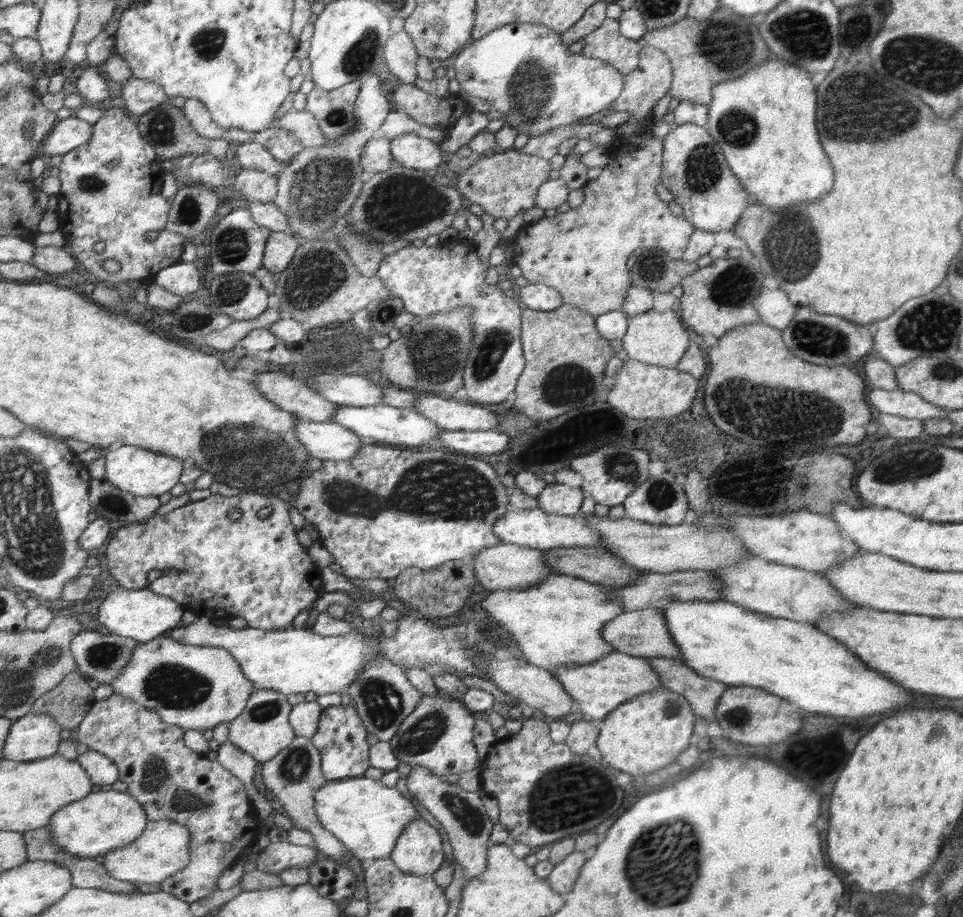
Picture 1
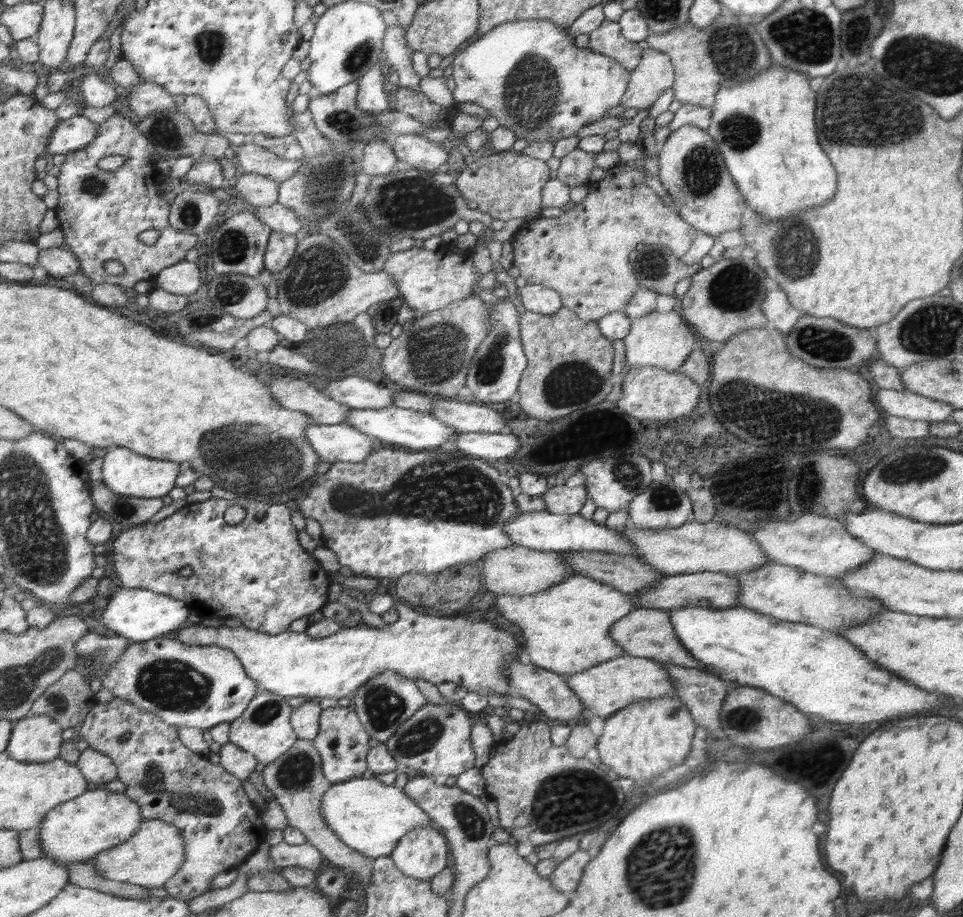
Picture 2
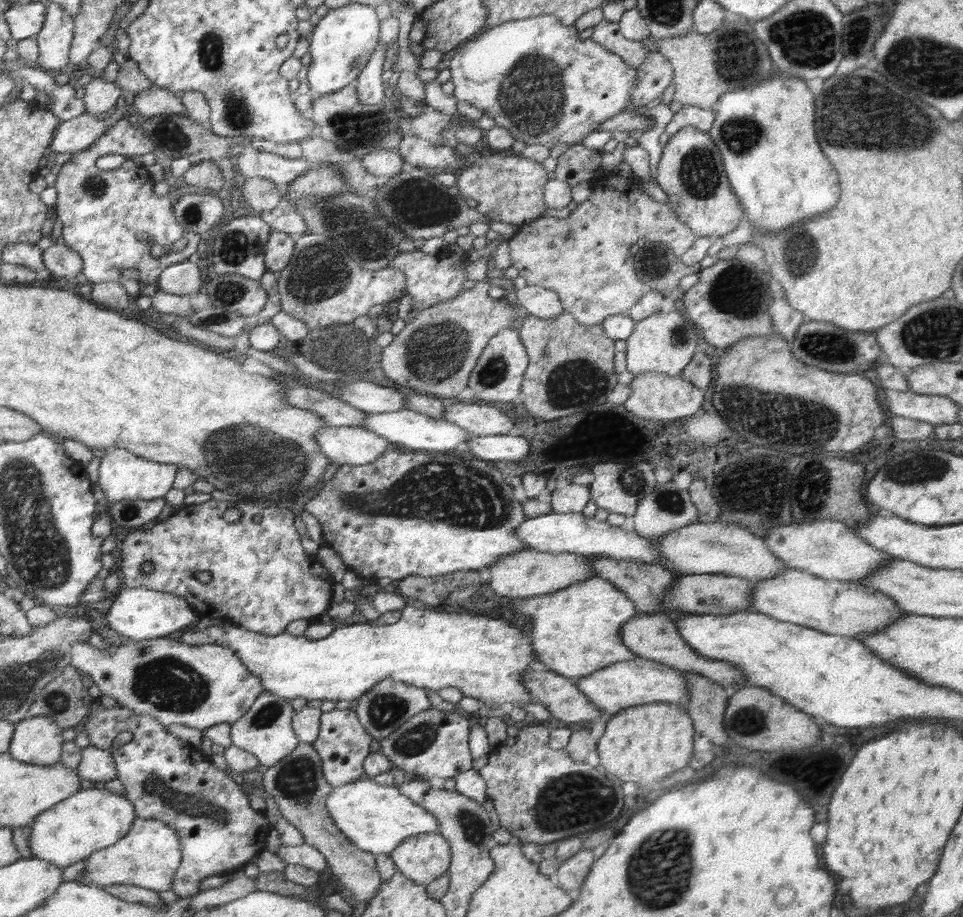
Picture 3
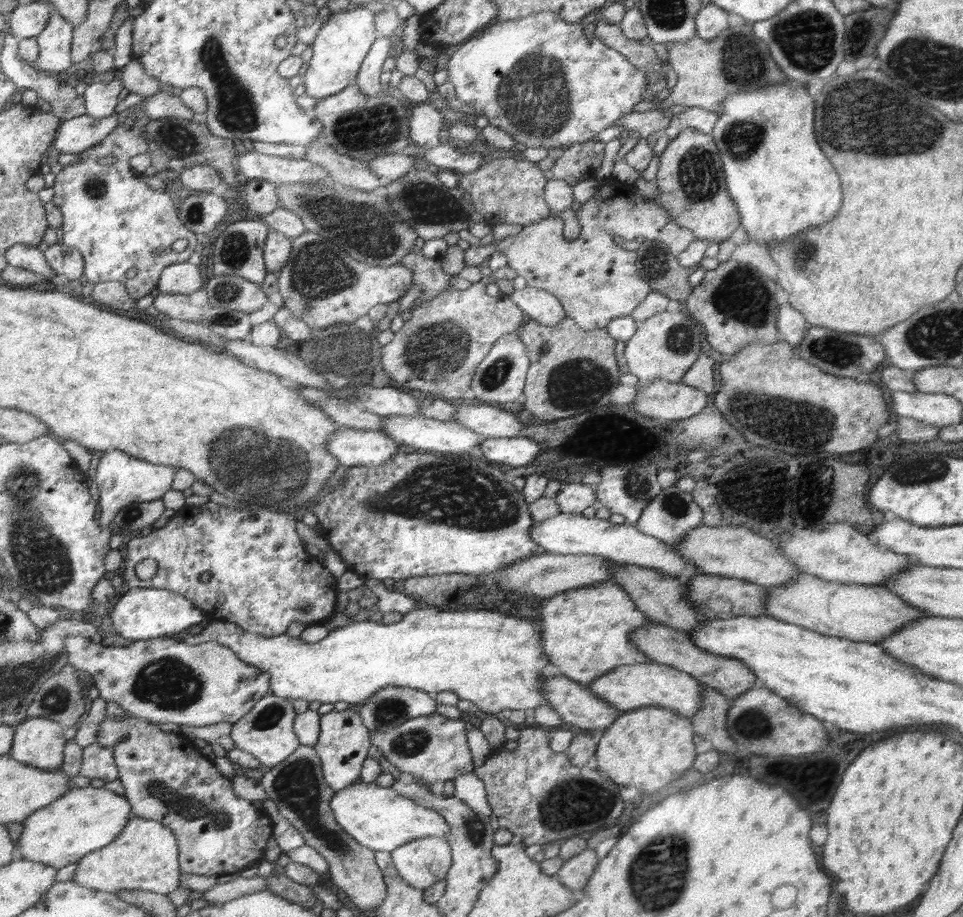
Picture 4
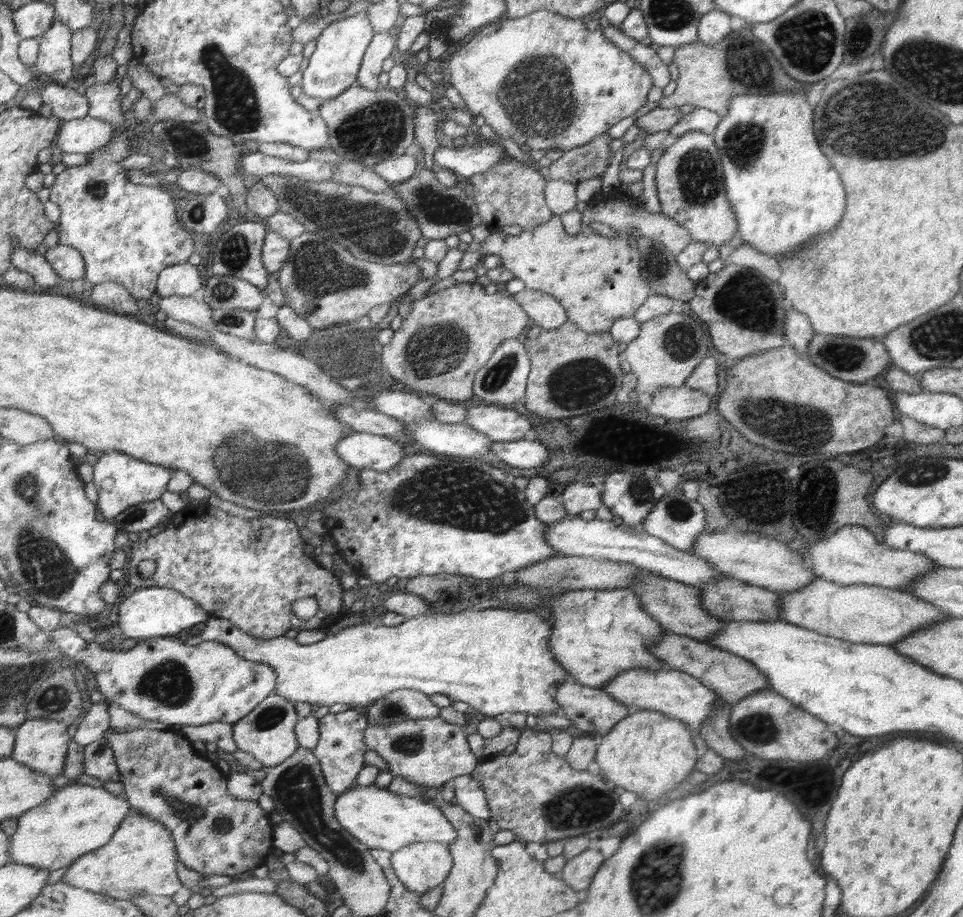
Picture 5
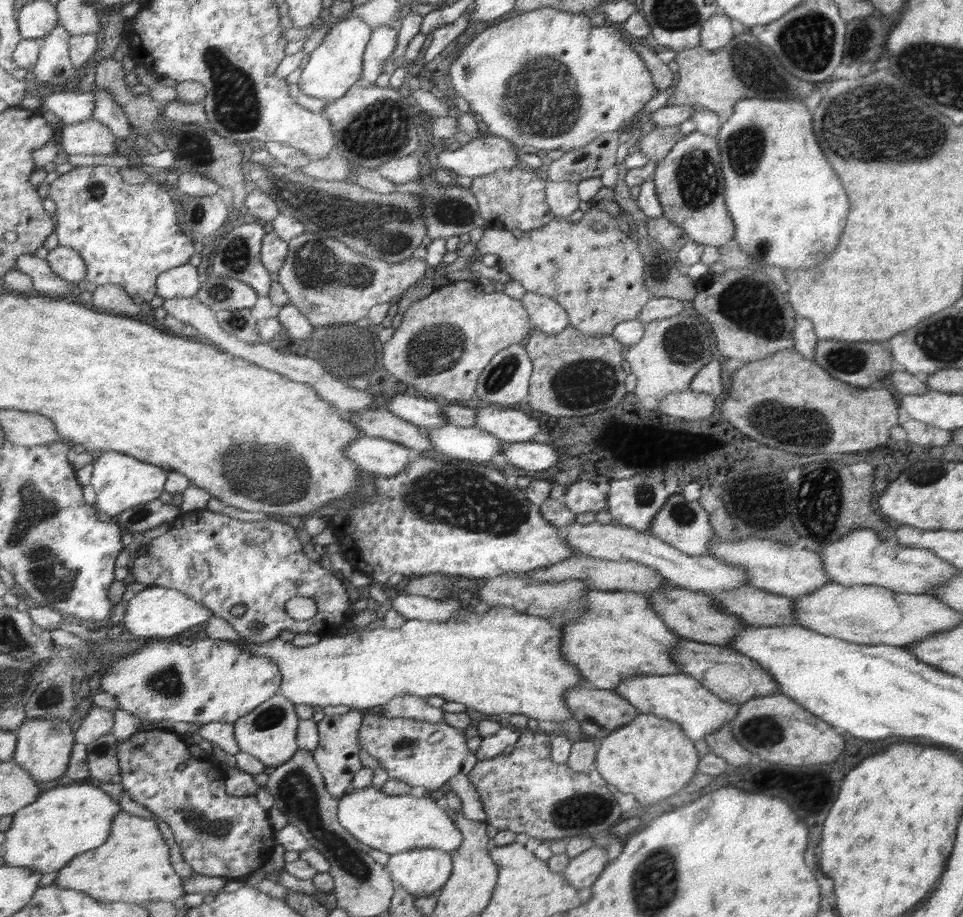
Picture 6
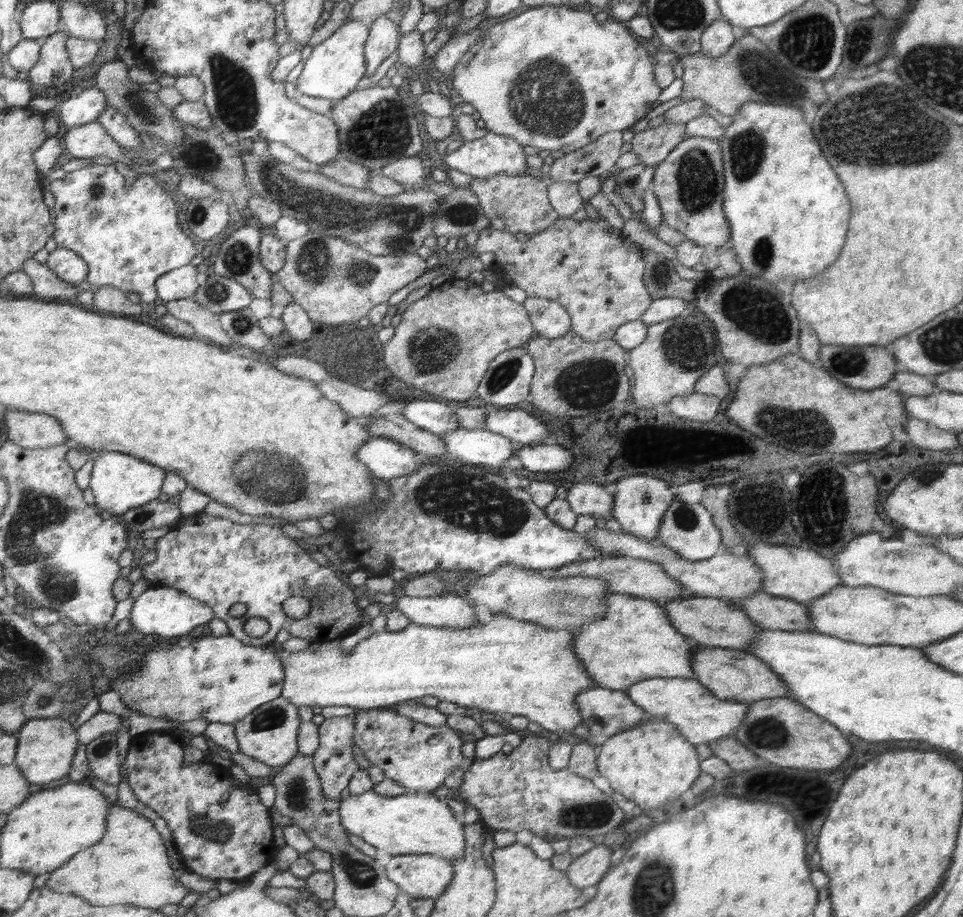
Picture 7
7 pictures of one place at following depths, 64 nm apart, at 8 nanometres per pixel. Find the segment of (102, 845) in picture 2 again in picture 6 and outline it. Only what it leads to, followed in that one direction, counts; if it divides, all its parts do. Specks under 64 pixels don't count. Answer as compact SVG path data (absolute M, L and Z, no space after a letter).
M94 782L56 786L44 792L34 804L15 814L12 828L7 832L5 860L10 866L36 869L44 874L60 871L82 852L106 844L122 811L120 800L114 800Z

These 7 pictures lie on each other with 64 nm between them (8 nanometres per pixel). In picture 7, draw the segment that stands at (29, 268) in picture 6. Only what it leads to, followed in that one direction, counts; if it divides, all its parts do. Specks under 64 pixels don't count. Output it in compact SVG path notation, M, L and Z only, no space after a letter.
M35 259L28 260L23 268L35 284L35 296L40 300L66 302L78 298L78 287L64 280L52 270L49 263L42 263Z

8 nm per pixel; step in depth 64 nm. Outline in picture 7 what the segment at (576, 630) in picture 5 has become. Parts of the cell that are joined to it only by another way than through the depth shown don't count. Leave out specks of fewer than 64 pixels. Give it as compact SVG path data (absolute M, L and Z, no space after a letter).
M622 593L606 597L604 616L592 624L584 624L575 633L575 652L595 684L612 690L625 690L644 679L696 679L694 656L699 644L672 625L662 604Z

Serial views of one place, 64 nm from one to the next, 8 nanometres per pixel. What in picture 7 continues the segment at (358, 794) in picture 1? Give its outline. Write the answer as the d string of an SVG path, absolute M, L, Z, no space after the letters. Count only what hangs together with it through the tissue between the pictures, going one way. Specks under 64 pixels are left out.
M372 789L352 796L339 803L339 816L347 832L355 834L376 849L384 849L392 856L407 854L440 855L447 859L463 859L466 855L466 832L462 830L462 822L458 822L445 802L430 793L429 795L382 796Z

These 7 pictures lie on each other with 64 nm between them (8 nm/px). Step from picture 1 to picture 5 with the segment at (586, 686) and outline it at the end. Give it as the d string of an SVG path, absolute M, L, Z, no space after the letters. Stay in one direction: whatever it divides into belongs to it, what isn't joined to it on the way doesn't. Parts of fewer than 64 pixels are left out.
M632 668L630 671L624 671L618 678L612 679L602 689L614 696L616 700L626 704L631 714L638 711L661 712L664 716L684 721L696 736L707 717L721 709L719 697L713 690L702 685L697 677L674 669L657 671L647 668Z

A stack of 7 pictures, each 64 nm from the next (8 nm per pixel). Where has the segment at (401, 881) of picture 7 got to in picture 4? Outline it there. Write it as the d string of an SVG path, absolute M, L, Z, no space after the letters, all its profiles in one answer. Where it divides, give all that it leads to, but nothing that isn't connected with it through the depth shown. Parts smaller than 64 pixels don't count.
M445 838L414 839L390 853L398 873L414 888L427 889L445 878L452 866L451 845Z

